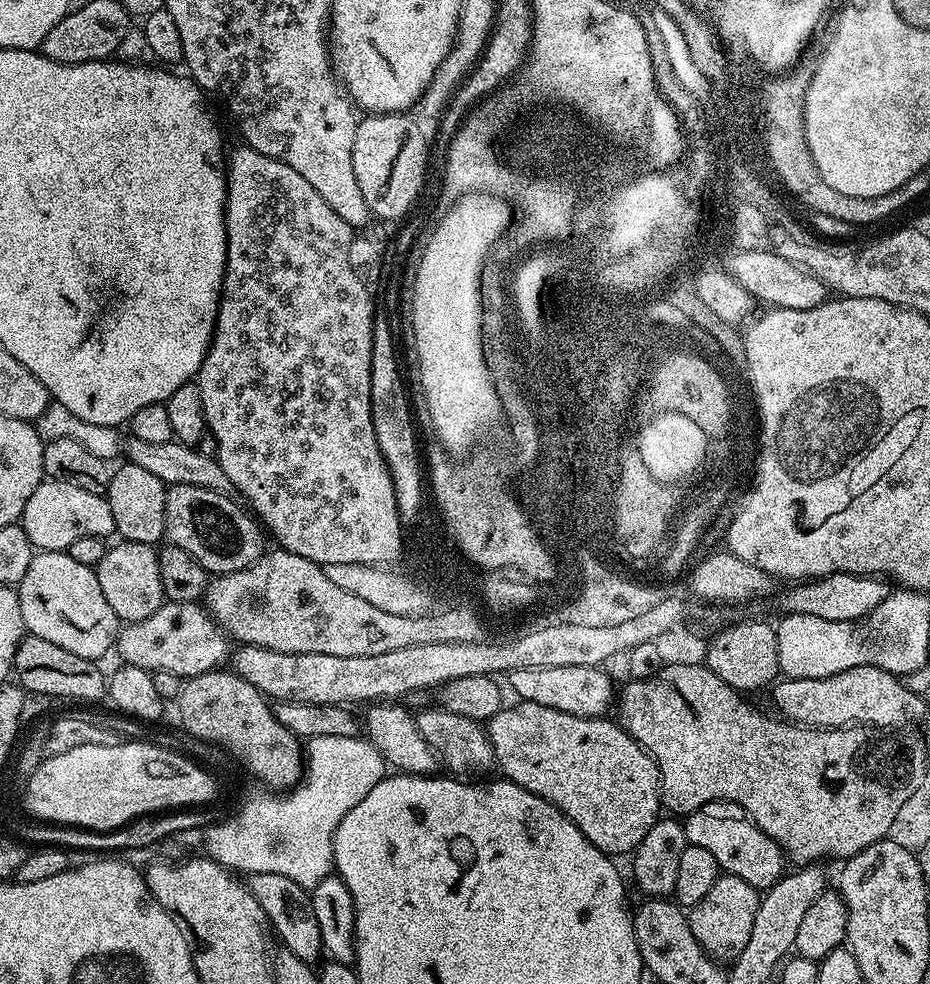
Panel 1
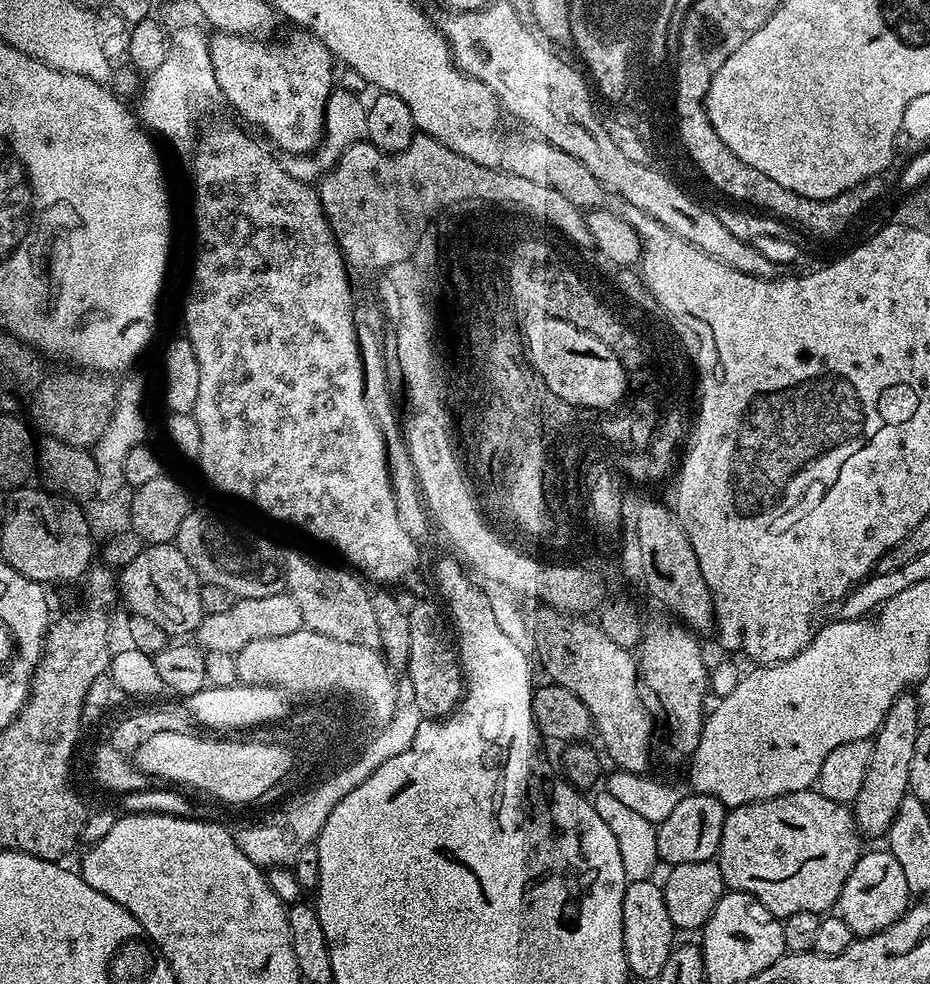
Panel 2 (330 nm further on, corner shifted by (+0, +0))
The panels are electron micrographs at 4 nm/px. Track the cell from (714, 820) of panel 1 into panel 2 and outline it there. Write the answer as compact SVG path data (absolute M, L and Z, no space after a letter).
M819 790L791 792L772 800L753 800L725 815L718 863L725 885L733 892L750 894L778 918L803 912L827 913L837 907L840 891L854 866L860 861L862 835L853 809L847 803L831 801Z

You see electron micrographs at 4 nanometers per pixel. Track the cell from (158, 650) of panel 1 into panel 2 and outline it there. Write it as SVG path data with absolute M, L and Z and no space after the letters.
M287 590L269 591L263 596L245 596L233 599L232 604L221 612L210 612L196 627L194 640L205 653L238 653L258 638L278 638L282 634L294 634L304 628L302 609Z

